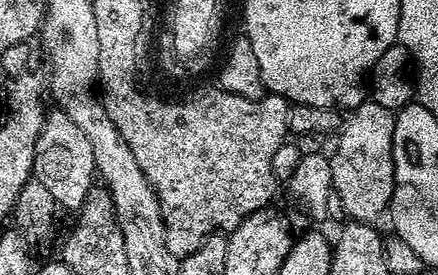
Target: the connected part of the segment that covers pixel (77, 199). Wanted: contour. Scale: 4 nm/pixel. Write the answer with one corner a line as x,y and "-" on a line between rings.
63,111
50,112
43,123
43,131
39,131
39,139
35,143
35,159
33,160
33,177
51,191
51,199
62,210
80,210
87,199
87,191
94,188
97,164
91,151
91,139
79,131
79,127

